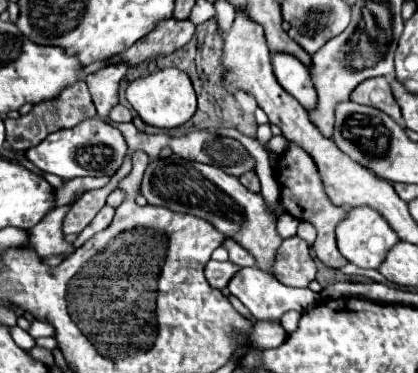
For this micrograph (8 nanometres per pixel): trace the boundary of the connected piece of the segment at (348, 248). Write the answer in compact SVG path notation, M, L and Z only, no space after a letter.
M367 206L351 208L347 218L337 226L337 246L341 254L347 254L347 260L359 268L373 268L379 270L383 264L387 252L399 242L399 236L393 232L393 228L377 214L375 210L369 210Z

